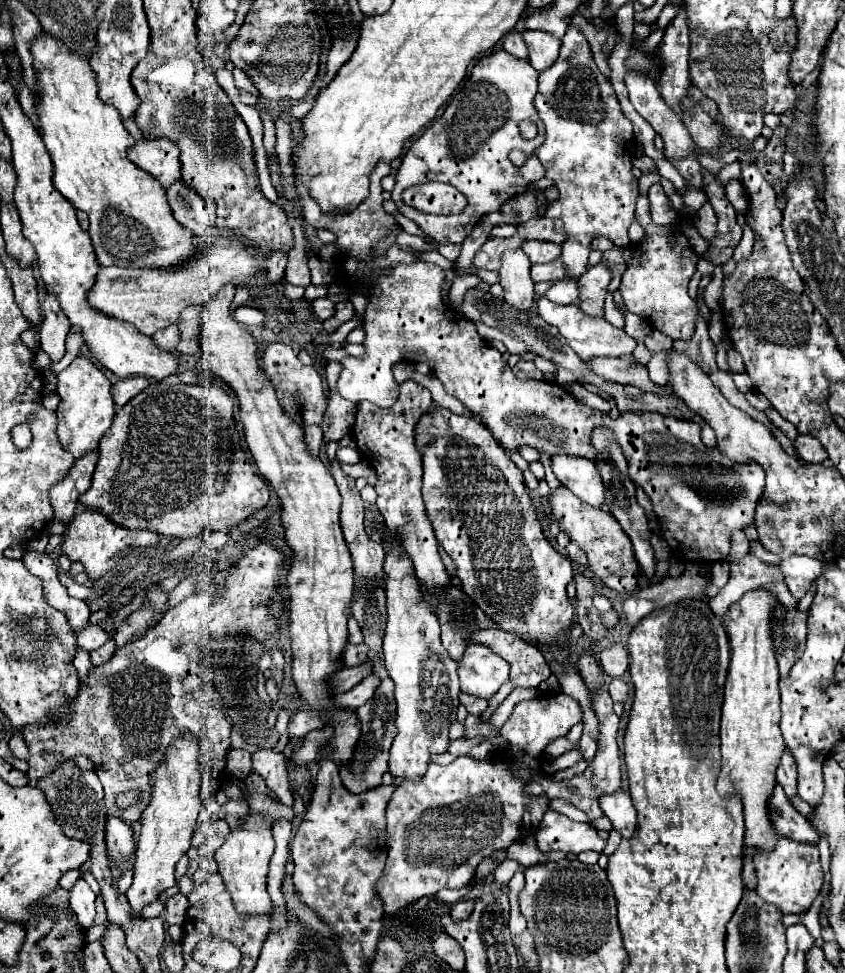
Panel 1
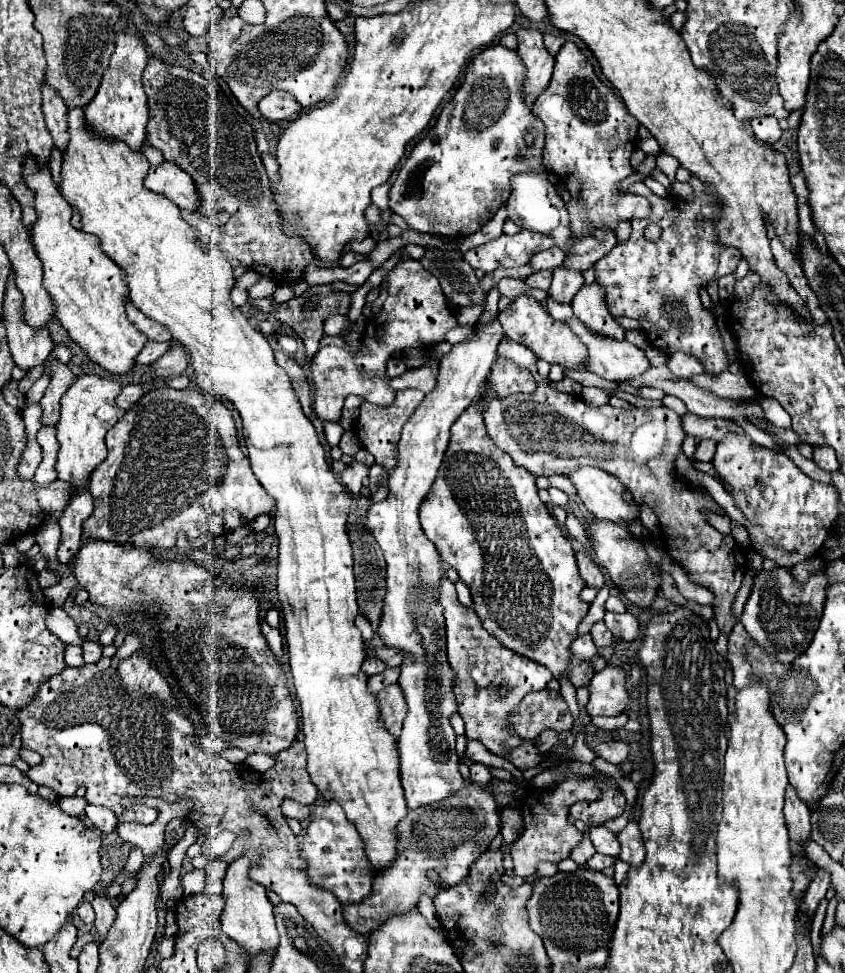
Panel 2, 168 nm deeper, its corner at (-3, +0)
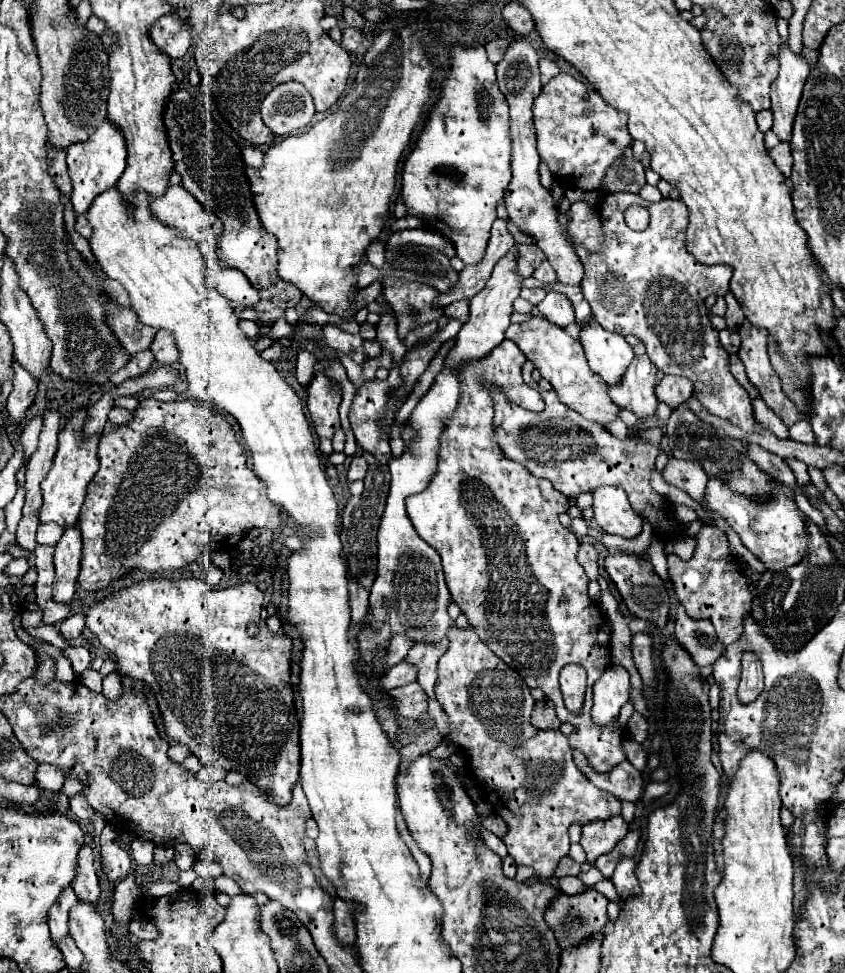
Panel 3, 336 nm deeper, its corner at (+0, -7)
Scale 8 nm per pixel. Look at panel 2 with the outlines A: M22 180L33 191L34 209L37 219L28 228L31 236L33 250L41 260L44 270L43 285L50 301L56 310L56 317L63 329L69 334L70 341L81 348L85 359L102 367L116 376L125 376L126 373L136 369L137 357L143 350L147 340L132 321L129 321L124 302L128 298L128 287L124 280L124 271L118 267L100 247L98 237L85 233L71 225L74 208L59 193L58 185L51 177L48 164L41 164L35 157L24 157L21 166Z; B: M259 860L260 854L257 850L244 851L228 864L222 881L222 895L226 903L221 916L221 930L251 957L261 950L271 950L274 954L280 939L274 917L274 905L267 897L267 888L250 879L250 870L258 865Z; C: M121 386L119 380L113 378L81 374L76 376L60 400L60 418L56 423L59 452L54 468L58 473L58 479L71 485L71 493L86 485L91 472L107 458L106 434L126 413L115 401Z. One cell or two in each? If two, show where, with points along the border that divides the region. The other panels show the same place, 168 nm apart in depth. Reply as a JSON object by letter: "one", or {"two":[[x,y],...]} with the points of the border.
{"A":"one","B":"one","C":"one"}

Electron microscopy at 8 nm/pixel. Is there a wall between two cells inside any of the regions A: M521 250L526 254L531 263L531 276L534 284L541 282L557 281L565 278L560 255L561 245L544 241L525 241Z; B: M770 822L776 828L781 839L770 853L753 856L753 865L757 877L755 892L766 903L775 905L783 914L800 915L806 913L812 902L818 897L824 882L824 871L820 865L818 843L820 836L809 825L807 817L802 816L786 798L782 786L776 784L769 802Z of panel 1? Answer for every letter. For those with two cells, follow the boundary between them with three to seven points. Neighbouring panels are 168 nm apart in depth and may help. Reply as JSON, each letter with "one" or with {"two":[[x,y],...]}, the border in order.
{"A":{"two":[[558,259],[555,258],[547,262],[531,264]]},"B":{"two":[[781,836],[783,835],[797,843],[809,843],[816,846]]}}

